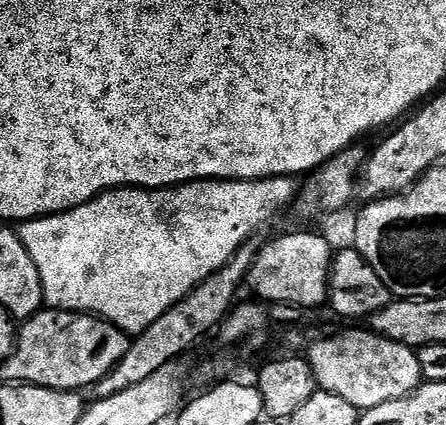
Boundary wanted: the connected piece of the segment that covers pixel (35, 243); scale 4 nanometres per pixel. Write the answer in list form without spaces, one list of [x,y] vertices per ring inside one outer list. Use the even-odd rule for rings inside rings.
[[[276,176],[266,180],[193,180],[190,184],[179,184],[172,188],[111,188],[93,200],[88,200],[83,206],[75,206],[66,212],[57,212],[53,216],[40,216],[38,220],[27,220],[20,225],[19,235],[23,246],[27,246],[27,254],[31,254],[31,262],[39,270],[39,278],[43,282],[45,303],[50,309],[100,316],[127,334],[141,333],[156,319],[162,318],[173,306],[185,296],[191,294],[197,286],[222,267],[242,248],[244,244],[254,239],[253,235],[264,224],[269,224],[285,207],[294,203],[299,192],[298,181],[291,176]]]

